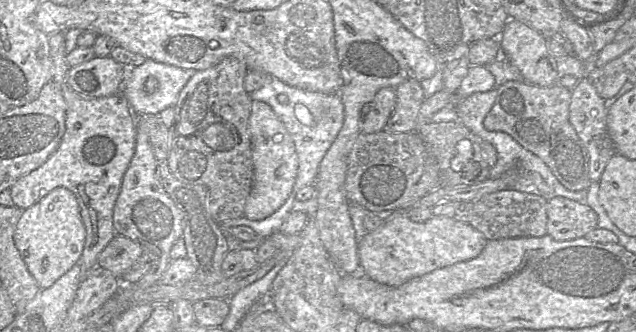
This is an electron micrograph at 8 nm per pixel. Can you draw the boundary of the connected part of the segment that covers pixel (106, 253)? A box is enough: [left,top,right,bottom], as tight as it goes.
[98,234,143,278]

